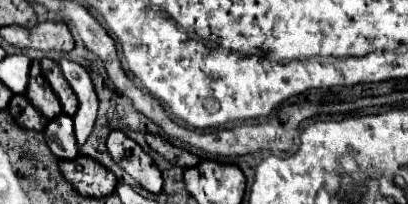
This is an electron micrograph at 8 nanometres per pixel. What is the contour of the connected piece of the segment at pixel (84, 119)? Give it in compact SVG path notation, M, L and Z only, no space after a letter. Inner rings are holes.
M61 59L59 67L61 67L65 79L69 81L69 85L73 87L73 91L79 99L79 109L73 117L73 123L75 123L75 135L77 135L77 141L81 147L93 129L99 99L97 99L97 93L93 89L91 77L87 75L87 71L79 63L73 63L69 59Z

